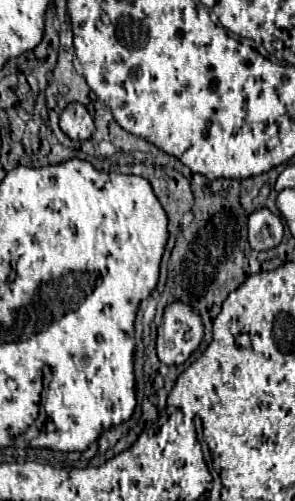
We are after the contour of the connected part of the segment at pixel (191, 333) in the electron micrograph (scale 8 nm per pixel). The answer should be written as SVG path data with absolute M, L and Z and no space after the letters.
M172 303L164 309L164 321L158 329L158 359L166 365L182 365L198 349L204 325L190 305Z

